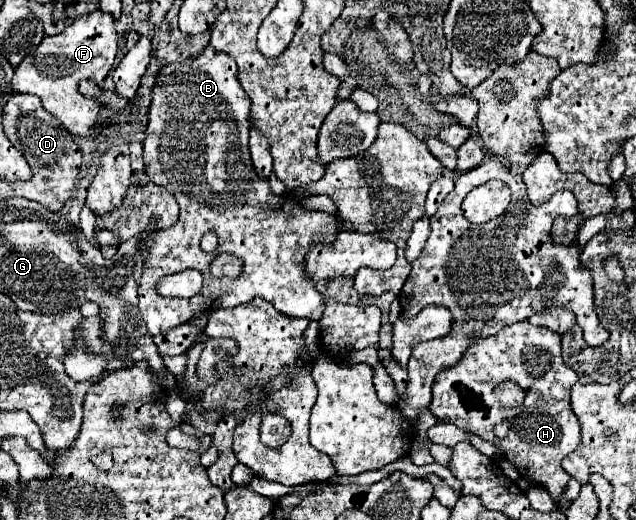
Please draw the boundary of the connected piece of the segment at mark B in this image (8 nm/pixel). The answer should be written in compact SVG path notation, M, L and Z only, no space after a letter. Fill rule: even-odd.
M208 45L208 49L204 49L200 57L184 63L172 63L158 71L158 77L152 89L152 105L150 105L148 125L146 125L144 165L150 181L165 185L166 189L178 199L180 219L170 229L156 231L148 239L150 255L146 259L142 281L138 287L138 299L140 299L138 309L142 319L146 321L150 335L166 333L168 329L190 321L200 311L234 307L238 303L246 303L256 297L270 301L286 317L318 321L322 315L322 295L314 289L314 283L304 277L302 261L304 261L306 249L310 249L312 243L334 241L334 235L338 233L338 223L334 215L328 215L322 211L308 211L294 197L272 193L268 179L258 177L252 165L252 159L248 153L248 131L250 131L250 99L238 81L238 69L232 57L218 53ZM242 153L248 153L246 157L250 165L242 163ZM204 231L214 231L218 235L218 249L208 255L200 251L200 239ZM222 253L230 253L242 259L244 271L238 277L204 279L202 291L190 299L160 297L156 293L154 287L160 277L168 273L184 271L184 269L208 271L212 261Z

